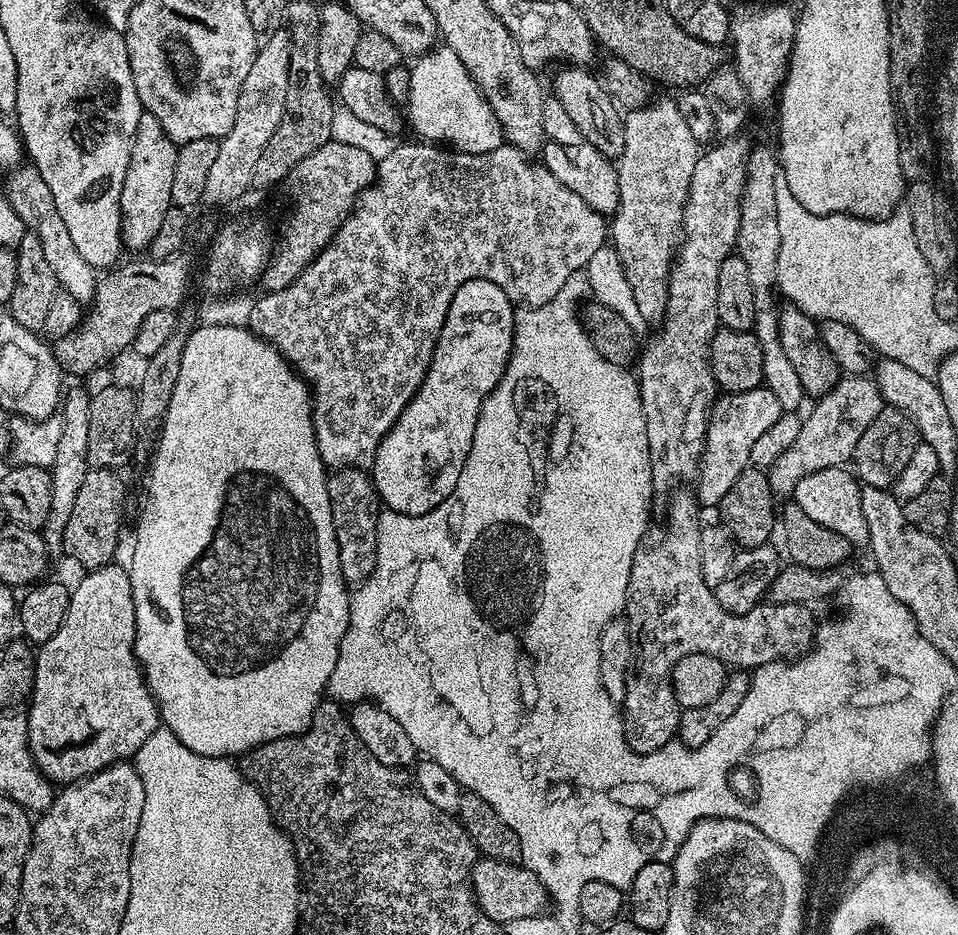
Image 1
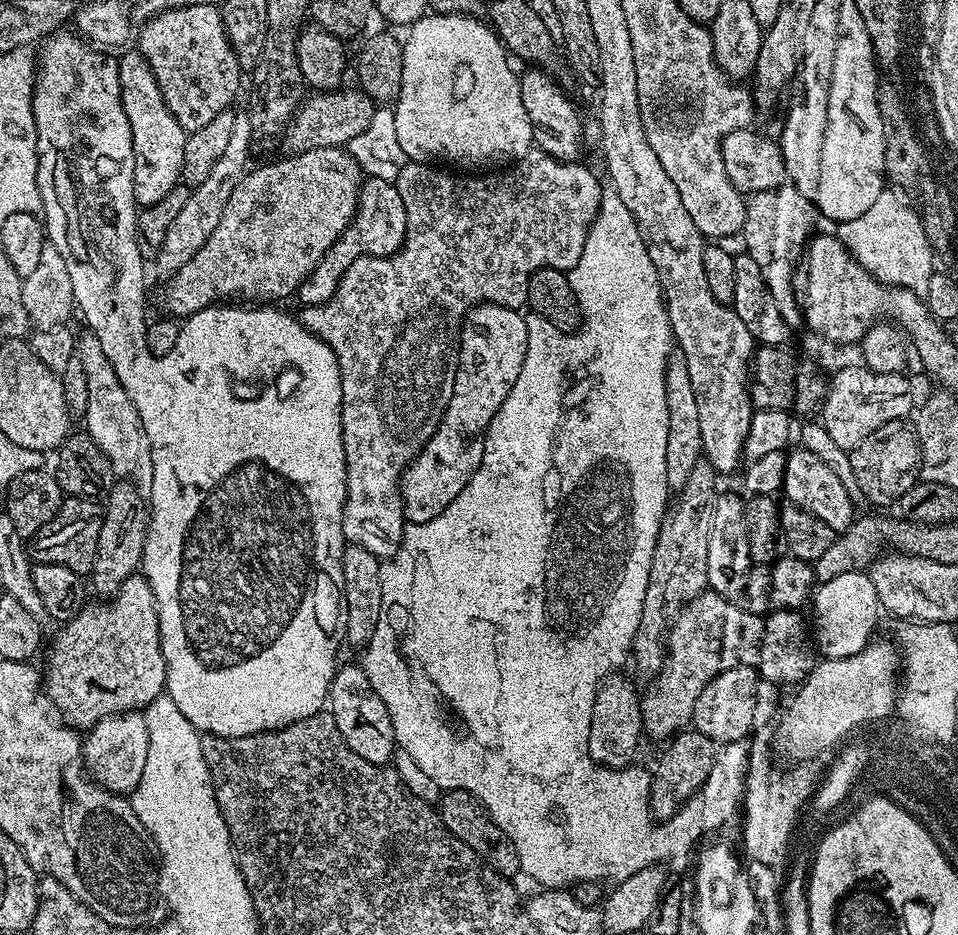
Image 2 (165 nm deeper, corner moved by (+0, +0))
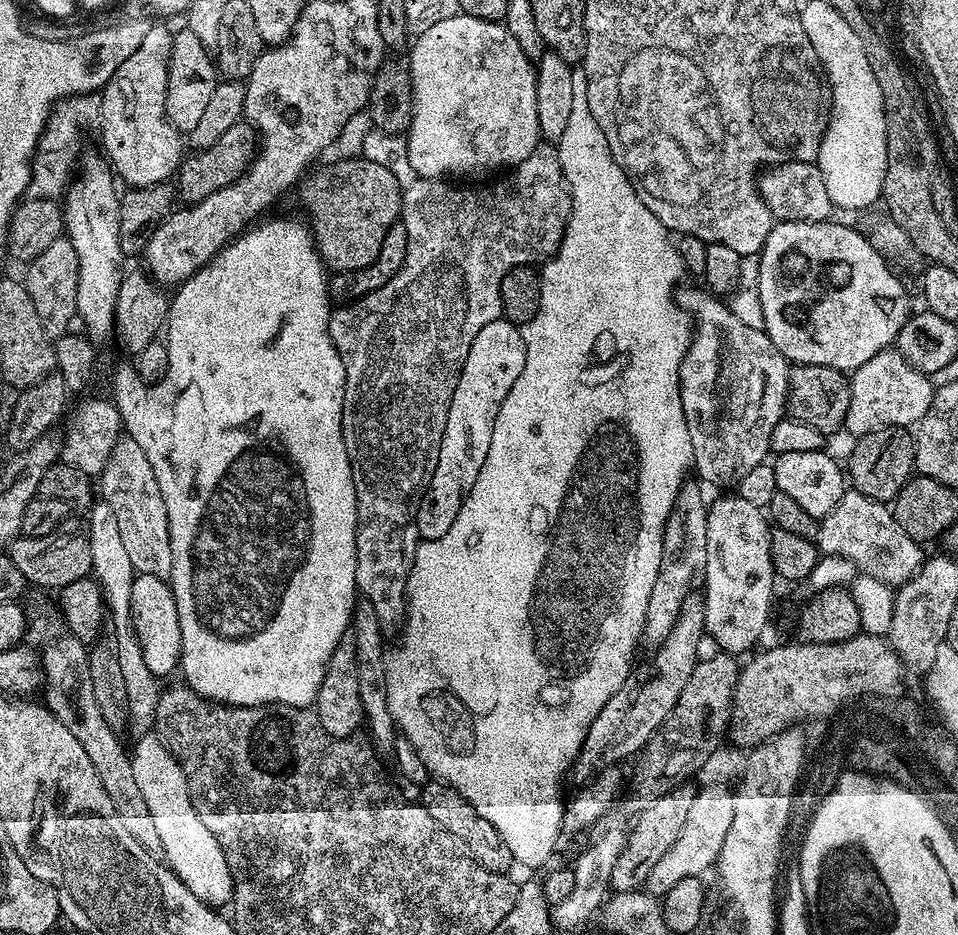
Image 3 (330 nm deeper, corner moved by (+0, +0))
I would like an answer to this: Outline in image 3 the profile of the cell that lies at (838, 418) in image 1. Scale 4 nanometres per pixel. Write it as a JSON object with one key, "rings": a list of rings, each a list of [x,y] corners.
{"rings":[[[881,350],[850,376],[850,410],[844,428],[857,438],[883,428],[908,428],[919,424],[932,401],[934,387],[925,373],[910,366],[895,350]]]}

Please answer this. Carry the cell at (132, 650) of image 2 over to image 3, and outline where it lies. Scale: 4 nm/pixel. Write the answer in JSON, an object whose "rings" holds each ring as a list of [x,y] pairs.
{"rings":[[[153,574],[137,575],[130,590],[130,610],[146,666],[150,666],[150,670],[154,670],[154,674],[161,678],[167,678],[172,671],[175,673],[180,666],[182,626],[178,626],[178,602],[174,602],[171,583]]]}

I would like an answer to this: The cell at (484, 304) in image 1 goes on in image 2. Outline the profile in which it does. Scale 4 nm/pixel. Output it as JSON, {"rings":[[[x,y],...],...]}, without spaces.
{"rings":[[[477,304],[465,316],[464,326],[460,329],[460,359],[456,361],[450,402],[438,430],[412,459],[400,479],[404,518],[408,524],[425,524],[438,518],[438,514],[462,494],[466,482],[470,482],[474,470],[478,470],[484,449],[481,437],[488,431],[498,406],[506,402],[510,386],[518,382],[526,358],[528,331],[526,319],[520,315],[515,308]]]}

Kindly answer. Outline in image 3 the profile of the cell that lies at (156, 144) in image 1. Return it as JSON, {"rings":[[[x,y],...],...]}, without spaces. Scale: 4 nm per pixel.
{"rings":[[[153,23],[146,30],[146,38],[142,38],[138,50],[134,50],[134,54],[130,54],[130,58],[126,58],[118,70],[114,70],[98,96],[98,125],[100,140],[104,143],[103,155],[113,173],[121,181],[124,179],[125,185],[134,188],[171,181],[182,163],[182,136],[168,121],[166,114],[168,63],[173,33],[167,32],[160,24],[163,23]]]}

